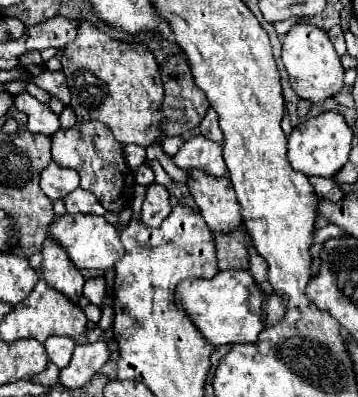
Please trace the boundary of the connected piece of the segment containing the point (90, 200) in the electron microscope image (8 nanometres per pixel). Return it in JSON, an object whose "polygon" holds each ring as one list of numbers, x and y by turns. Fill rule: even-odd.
{"polygon":[[80,187,64,197,64,205,68,213,94,213,94,215,106,213,104,207,100,207,100,203,94,199,94,195]]}

